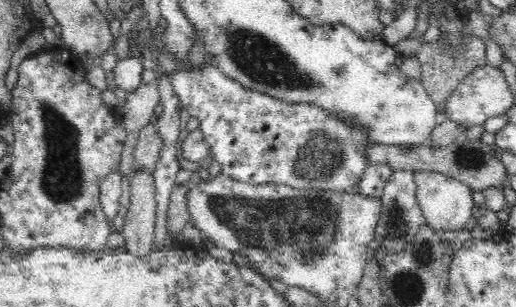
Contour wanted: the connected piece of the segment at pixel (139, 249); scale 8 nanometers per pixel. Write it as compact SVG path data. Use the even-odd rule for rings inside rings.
M146 168L138 170L133 174L128 182L125 182L130 193L130 206L127 211L125 223L121 235L125 239L123 248L136 256L151 256L151 248L154 242L154 227L156 220L156 203L154 175Z

